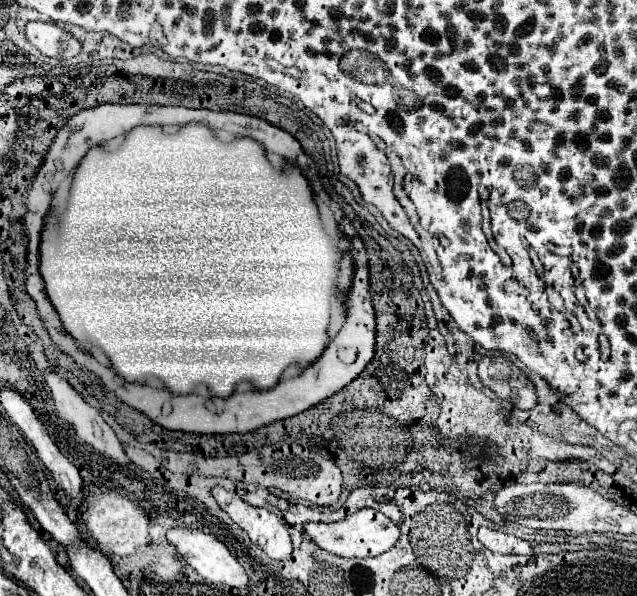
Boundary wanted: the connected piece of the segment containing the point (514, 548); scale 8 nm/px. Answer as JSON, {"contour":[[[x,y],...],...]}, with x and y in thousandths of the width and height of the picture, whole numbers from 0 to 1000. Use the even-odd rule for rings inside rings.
{"contour":[[[754,886],[750,889],[750,906],[772,926],[788,926],[788,930],[848,930],[845,916],[835,916],[826,906],[816,906],[804,896],[791,896],[782,889],[769,889],[769,886]]]}

